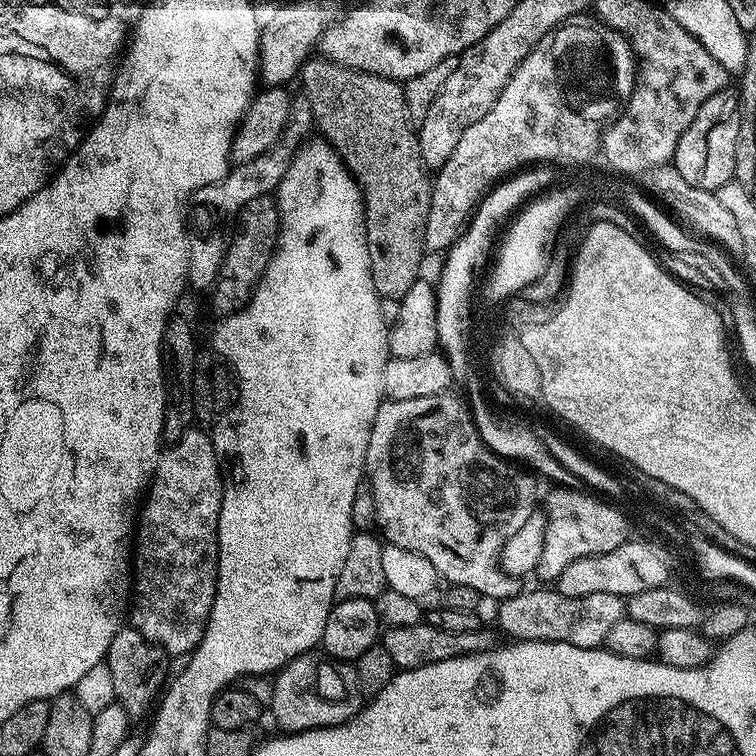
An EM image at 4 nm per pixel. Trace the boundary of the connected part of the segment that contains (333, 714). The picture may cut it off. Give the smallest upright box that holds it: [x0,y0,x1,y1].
[272,650,362,734]

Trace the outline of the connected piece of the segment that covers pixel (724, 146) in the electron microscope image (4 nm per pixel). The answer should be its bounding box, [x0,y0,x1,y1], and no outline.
[674,87,740,192]

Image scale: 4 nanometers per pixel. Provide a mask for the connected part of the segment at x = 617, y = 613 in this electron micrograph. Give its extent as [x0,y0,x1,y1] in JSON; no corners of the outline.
[496,588,626,650]

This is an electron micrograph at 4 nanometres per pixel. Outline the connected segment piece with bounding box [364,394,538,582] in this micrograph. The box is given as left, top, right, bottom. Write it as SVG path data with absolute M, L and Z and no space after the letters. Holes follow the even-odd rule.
M452 395L385 399L372 423L364 459L366 479L372 484L377 508L376 523L383 539L402 546L402 550L414 550L414 554L430 558L430 566L434 566L437 577L444 582L452 576L452 524L492 524L492 516L480 516L476 504L468 504L468 508L448 508L448 504L468 500L468 496L460 496L460 492L464 492L460 484L472 484L472 480L464 480L464 476L484 476L484 472L472 472L472 468L492 468L492 476L500 476L500 500L516 500L516 492L520 492L520 520L516 520L516 512L512 512L512 524L525 525L526 518L538 508L537 501L536 504L532 501L537 481L485 446L467 403ZM412 492L420 492L420 500L424 500L424 496L428 496L428 500L436 496L436 500L444 500L444 508L412 504Z

